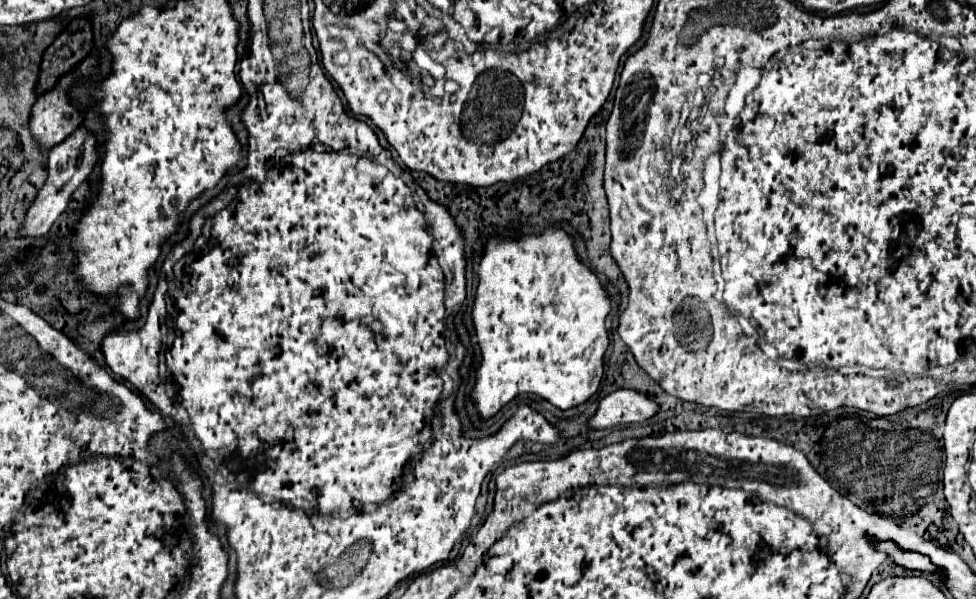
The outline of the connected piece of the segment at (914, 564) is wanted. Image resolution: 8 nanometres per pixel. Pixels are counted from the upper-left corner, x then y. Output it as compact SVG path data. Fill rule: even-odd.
M883 541L881 545L877 545L877 549L881 549L883 553L887 553L897 565L905 567L905 569L915 569L915 571L935 571L929 557L919 555L919 553L901 553L895 545L889 545L889 541Z

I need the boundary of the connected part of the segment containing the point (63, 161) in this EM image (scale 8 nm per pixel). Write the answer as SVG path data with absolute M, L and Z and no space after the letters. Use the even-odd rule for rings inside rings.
M85 127L75 129L75 131L65 139L65 143L55 145L55 147L49 151L49 165L47 165L49 177L47 177L45 185L41 187L41 191L37 193L37 199L35 199L35 201L31 203L31 207L27 209L25 221L23 221L21 227L19 227L19 237L33 239L33 237L45 235L45 233L51 229L51 225L55 223L55 219L65 211L71 193L85 181L85 177L91 173L91 169L93 169L95 163L97 163L95 137L93 137Z

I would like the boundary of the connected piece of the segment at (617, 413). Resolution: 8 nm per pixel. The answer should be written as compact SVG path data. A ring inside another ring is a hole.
M619 389L599 403L599 411L591 419L593 429L609 429L621 423L641 423L659 413L659 403L639 391Z

